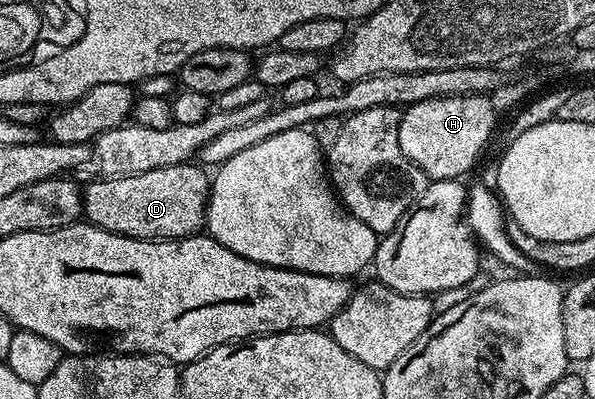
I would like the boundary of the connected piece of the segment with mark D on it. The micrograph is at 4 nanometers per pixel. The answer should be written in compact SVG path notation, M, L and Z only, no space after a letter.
M197 163L155 167L143 175L94 179L84 186L81 195L83 217L90 225L124 237L192 237L205 229L210 184L210 174Z

